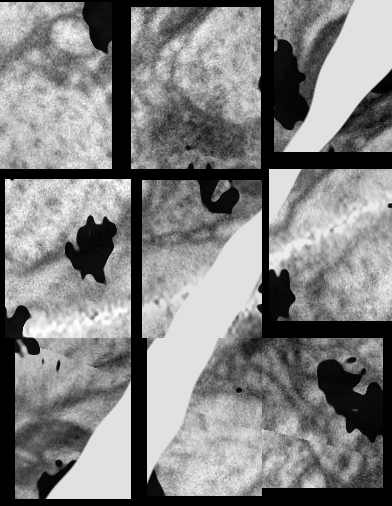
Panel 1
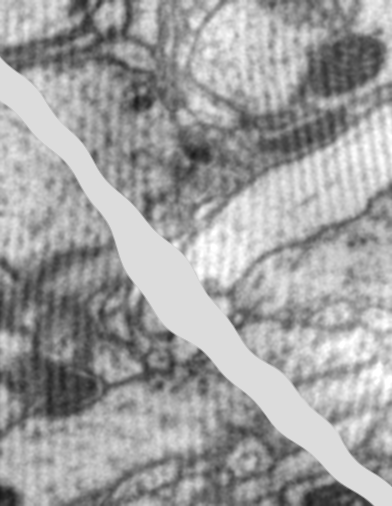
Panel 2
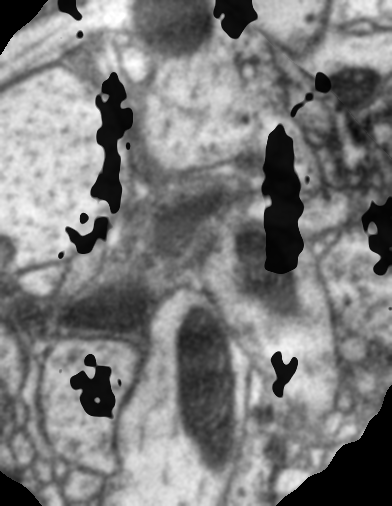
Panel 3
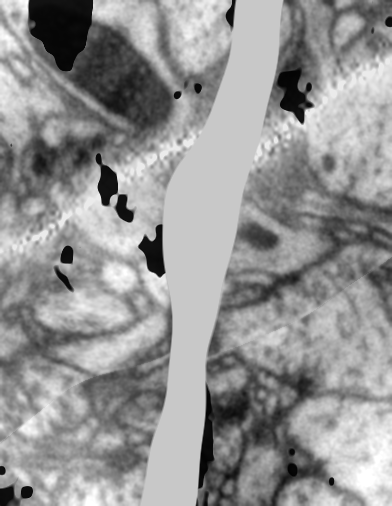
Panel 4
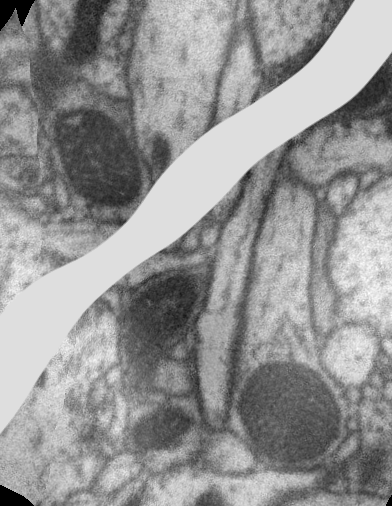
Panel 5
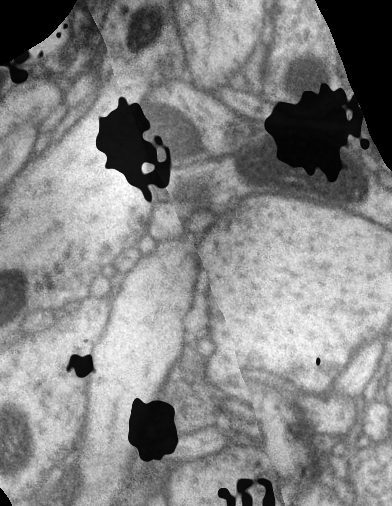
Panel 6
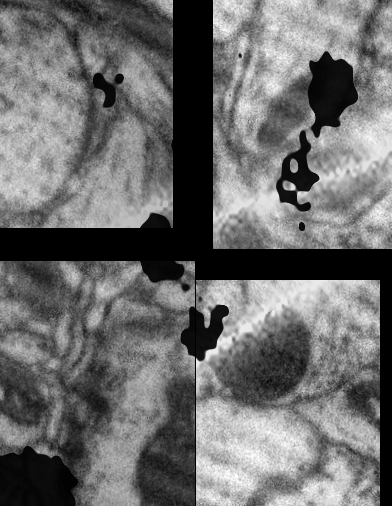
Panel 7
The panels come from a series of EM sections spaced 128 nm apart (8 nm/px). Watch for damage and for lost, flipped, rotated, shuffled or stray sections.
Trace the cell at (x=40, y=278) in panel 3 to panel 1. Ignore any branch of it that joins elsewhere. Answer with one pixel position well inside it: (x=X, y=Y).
(x=73, y=37)

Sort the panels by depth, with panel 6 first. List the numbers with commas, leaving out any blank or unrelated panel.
6, 2, 1, 4, 3, 7, 5

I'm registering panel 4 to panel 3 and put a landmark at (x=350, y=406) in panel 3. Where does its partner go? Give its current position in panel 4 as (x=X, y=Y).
(x=31, y=182)

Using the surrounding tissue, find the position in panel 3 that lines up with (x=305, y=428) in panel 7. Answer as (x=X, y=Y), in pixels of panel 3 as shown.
(x=277, y=15)

